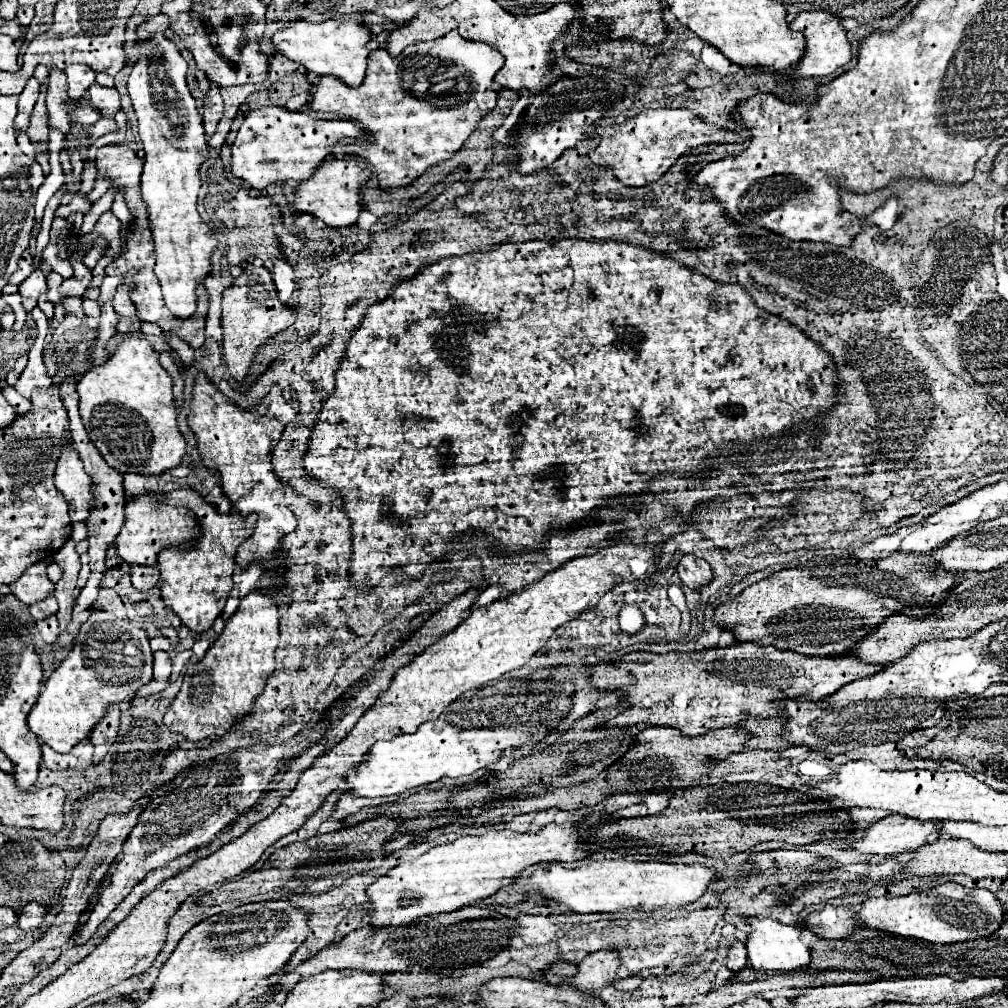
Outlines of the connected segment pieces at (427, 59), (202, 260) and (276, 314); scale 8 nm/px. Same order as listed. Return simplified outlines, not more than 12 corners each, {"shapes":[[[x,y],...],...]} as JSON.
{"shapes":[[[451,30],[307,108],[361,122],[379,188],[451,158],[489,110],[503,56]],[[135,40],[127,90],[171,314],[195,312],[217,246],[195,208],[209,146],[187,62]],[[245,262],[223,292],[223,356],[241,382],[295,322],[271,272]]]}

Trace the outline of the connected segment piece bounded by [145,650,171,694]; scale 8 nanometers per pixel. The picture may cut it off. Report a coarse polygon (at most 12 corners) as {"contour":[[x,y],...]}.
{"contour":[[155,652],[147,694],[161,692],[171,674],[167,652]]}

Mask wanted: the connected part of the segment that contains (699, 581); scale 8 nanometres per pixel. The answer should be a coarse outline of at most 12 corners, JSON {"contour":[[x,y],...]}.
{"contour":[[685,554],[677,576],[685,586],[701,588],[713,572],[705,560]]}

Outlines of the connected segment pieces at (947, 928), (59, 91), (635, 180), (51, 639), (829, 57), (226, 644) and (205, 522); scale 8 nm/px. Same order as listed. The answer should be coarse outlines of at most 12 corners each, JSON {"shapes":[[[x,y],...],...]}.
{"shapes":[[[955,882],[869,896],[863,928],[953,944],[991,936],[1003,906]],[[49,70],[49,128],[69,132],[67,80],[63,70]],[[689,108],[603,128],[591,162],[627,186],[659,180],[699,144],[745,142]],[[55,616],[35,622],[37,632],[47,644],[55,644],[59,622]],[[801,12],[789,28],[805,36],[787,76],[827,76],[851,60],[839,18]],[[241,598],[165,712],[223,736],[275,670],[279,604]],[[191,488],[165,494],[195,512],[191,548],[163,548],[161,598],[205,632],[233,588],[255,514],[223,514]]]}

